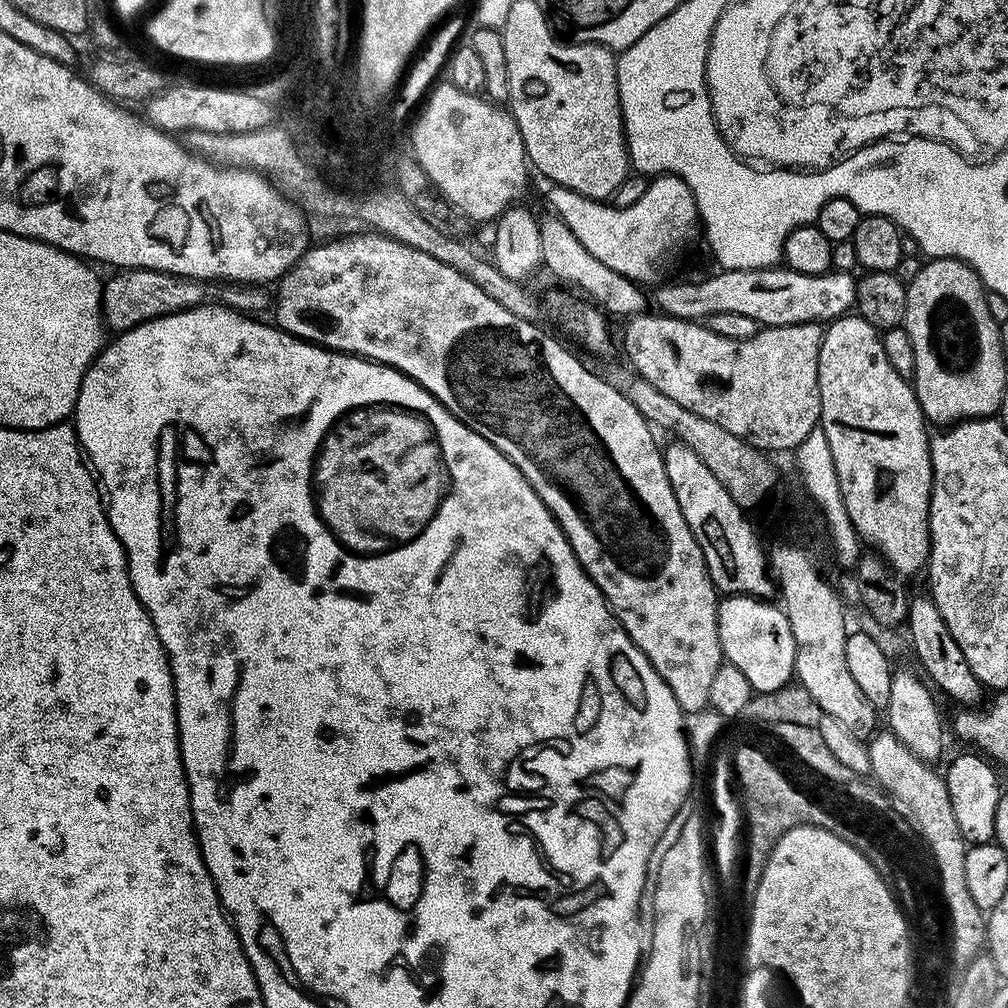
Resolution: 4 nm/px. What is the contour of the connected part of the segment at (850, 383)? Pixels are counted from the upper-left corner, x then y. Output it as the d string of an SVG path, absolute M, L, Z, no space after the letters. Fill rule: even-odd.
M845 314L836 317L824 328L824 337L820 343L818 354L818 390L820 391L820 422L826 439L830 444L830 451L834 458L834 467L838 474L838 485L841 486L842 501L846 504L846 511L853 523L854 530L865 545L873 544L875 551L883 556L888 567L897 574L904 572L923 573L928 566L928 551L932 543L928 534L928 510L930 508L930 494L932 493L932 459L930 458L930 432L926 427L924 411L916 397L915 387L905 377L890 366L886 358L886 350L881 333L859 314Z

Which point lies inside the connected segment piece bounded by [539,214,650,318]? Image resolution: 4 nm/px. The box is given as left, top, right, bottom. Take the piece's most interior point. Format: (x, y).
(567, 260)

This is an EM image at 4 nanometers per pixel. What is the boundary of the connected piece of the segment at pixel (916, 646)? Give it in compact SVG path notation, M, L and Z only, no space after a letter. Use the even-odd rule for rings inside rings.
M913 595L909 599L907 628L912 635L912 648L916 651L916 660L924 667L923 675L937 689L940 687L942 691L949 692L960 706L979 705L981 703L979 700L986 695L986 689L974 674L974 670L970 670L970 662L966 662L966 654L958 650L958 642L954 642L954 634L950 634L950 626L942 622L942 614L938 614L938 606L933 602L931 595Z

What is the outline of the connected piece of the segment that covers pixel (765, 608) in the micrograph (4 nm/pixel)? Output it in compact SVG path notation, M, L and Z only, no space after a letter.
M725 595L719 601L720 609L718 618L718 638L720 639L720 650L723 659L727 663L738 666L742 674L746 674L746 682L750 682L753 693L773 692L782 686L786 686L793 679L796 671L796 643L794 634L790 630L788 616L784 613L783 607L776 608L764 598L755 596L729 596Z

